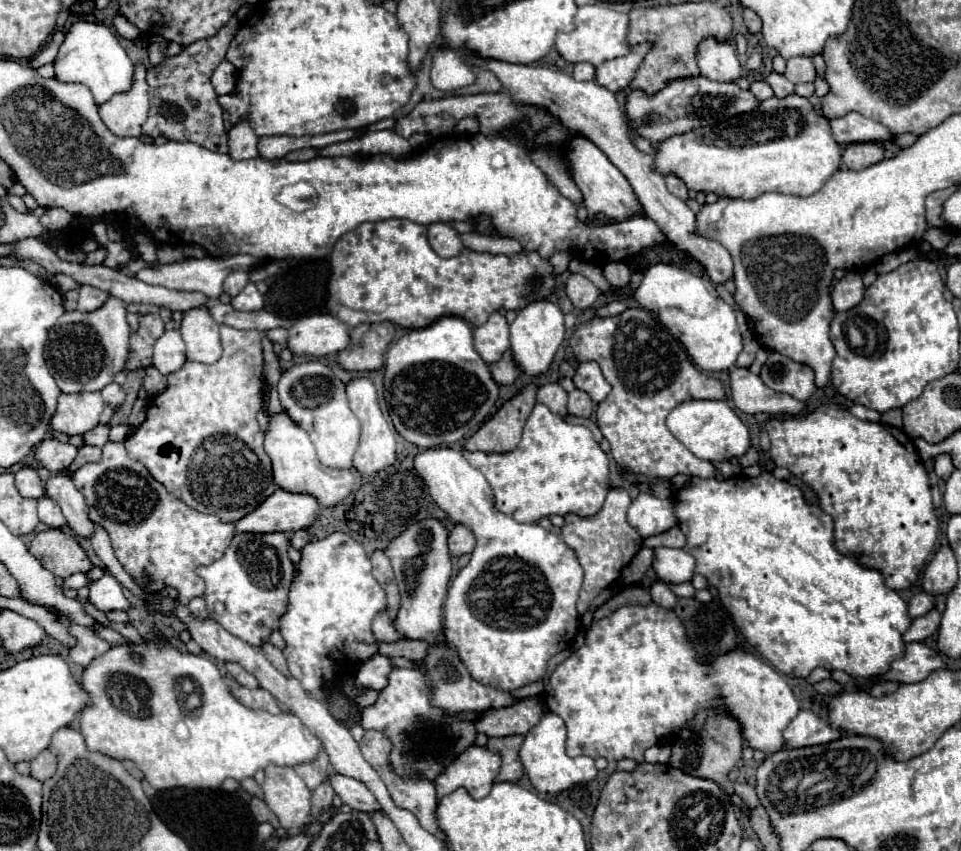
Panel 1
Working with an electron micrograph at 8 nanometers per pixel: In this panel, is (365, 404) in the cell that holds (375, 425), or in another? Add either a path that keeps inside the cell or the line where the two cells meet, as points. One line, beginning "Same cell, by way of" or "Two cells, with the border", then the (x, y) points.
Same cell, by way of (372, 411)

